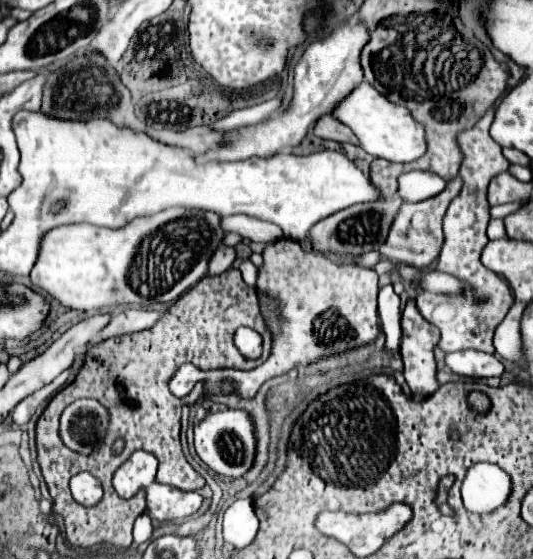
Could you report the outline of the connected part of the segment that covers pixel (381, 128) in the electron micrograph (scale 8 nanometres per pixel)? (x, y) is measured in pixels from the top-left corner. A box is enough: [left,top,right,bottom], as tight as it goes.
[333,81,427,163]

